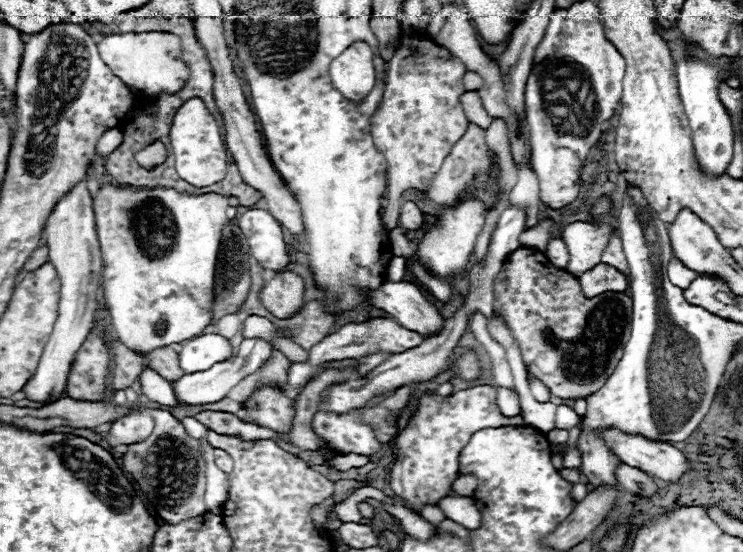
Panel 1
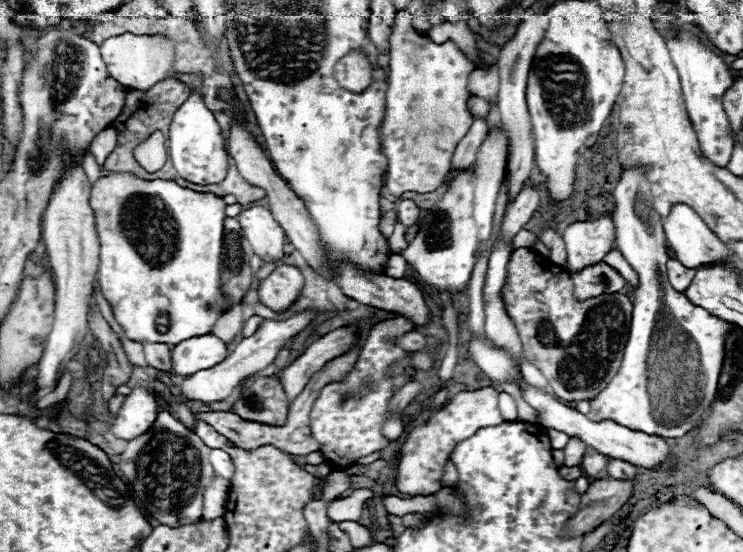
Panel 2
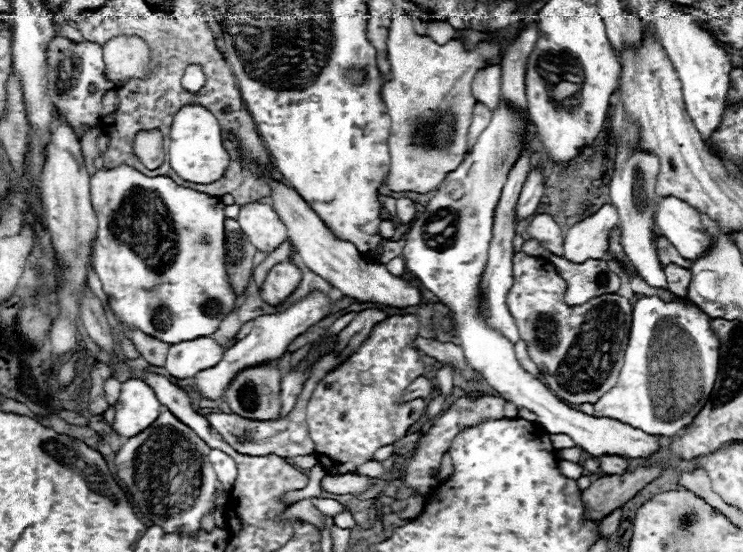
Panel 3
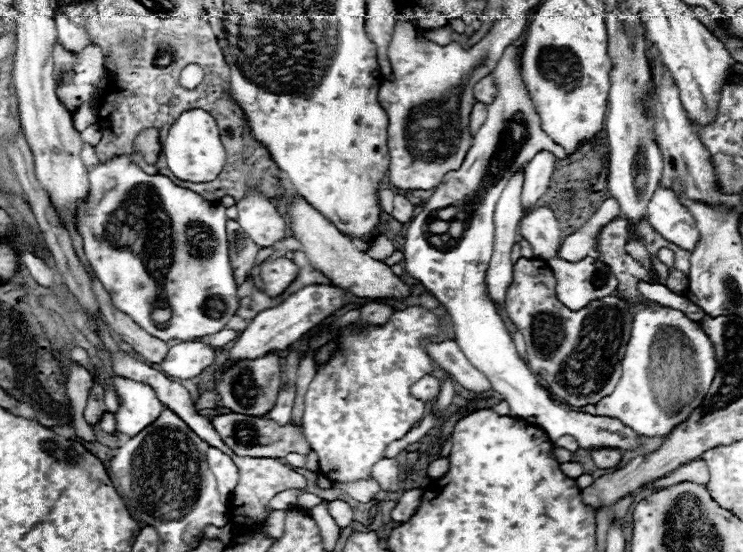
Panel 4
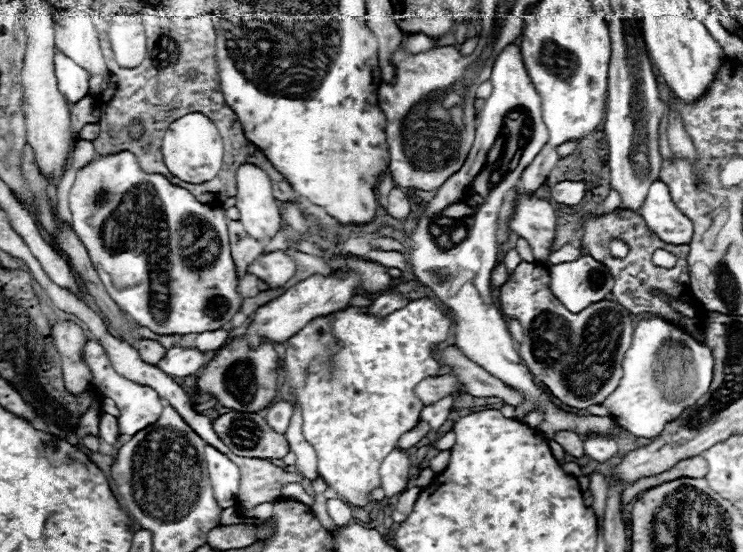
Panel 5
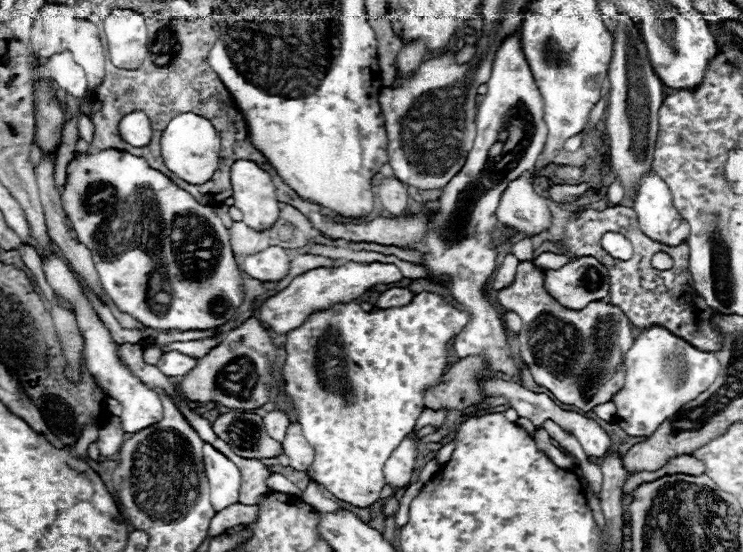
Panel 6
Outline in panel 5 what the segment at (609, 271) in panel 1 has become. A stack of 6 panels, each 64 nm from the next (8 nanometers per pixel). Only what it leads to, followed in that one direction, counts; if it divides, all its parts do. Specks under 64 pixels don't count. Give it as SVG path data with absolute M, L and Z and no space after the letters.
M592 256L550 266L550 290L570 310L580 312L590 302L604 300L614 286L612 274Z

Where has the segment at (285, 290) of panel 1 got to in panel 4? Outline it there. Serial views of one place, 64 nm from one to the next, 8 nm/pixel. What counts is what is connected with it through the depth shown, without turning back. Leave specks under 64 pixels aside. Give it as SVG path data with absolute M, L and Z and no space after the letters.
M288 258L264 260L262 264L254 266L254 270L264 280L264 292L270 296L282 294L298 274L298 266Z

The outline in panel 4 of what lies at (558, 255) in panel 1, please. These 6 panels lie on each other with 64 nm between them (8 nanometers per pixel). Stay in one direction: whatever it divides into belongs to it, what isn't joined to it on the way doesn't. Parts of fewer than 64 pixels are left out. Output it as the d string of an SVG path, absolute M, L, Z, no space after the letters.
M536 206L526 210L518 224L518 230L520 236L530 242L536 258L548 260L560 248L560 240L562 240L560 224L554 212L546 206Z

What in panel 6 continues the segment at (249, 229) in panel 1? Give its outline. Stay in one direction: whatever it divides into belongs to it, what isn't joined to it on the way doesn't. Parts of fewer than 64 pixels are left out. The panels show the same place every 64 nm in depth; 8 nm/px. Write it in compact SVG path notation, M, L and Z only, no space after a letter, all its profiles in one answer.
M236 160L230 168L230 180L232 180L232 192L234 192L232 198L236 200L234 206L240 208L244 214L242 222L246 222L254 230L272 228L272 224L278 220L278 212L280 212L272 176L266 170L262 170L258 164L254 164L252 160Z

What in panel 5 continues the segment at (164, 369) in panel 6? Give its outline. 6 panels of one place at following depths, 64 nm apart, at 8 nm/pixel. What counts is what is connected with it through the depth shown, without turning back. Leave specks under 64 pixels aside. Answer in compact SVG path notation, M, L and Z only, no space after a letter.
M174 346L158 362L158 368L164 370L172 378L186 378L186 376L196 374L204 366L206 360L208 360L208 356L202 354L196 348L180 348L180 346Z

